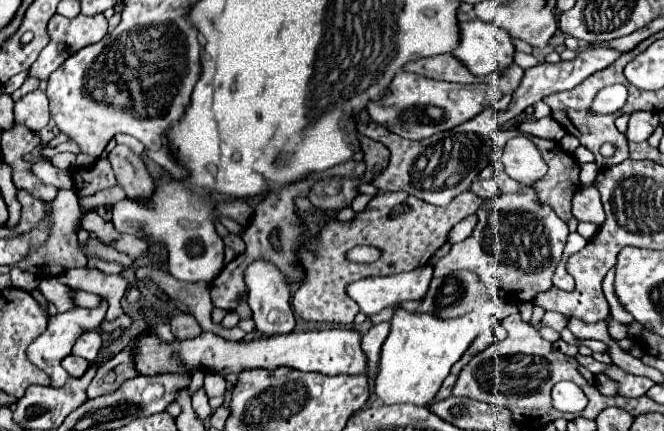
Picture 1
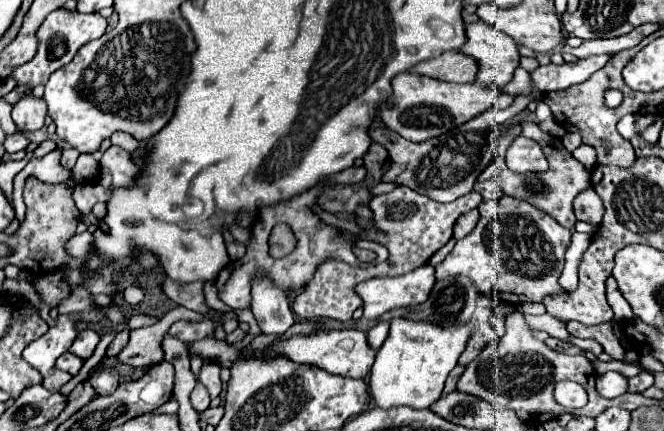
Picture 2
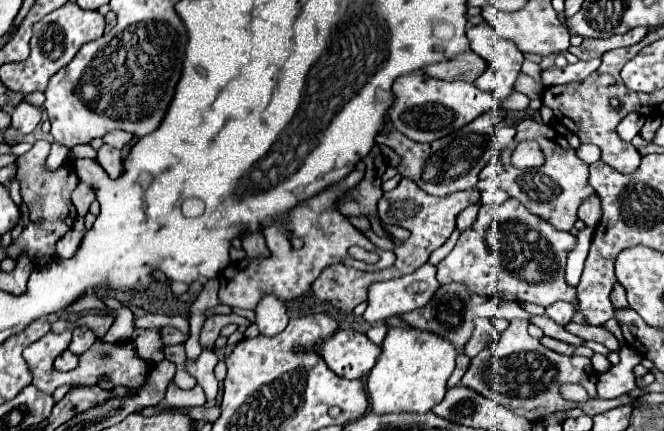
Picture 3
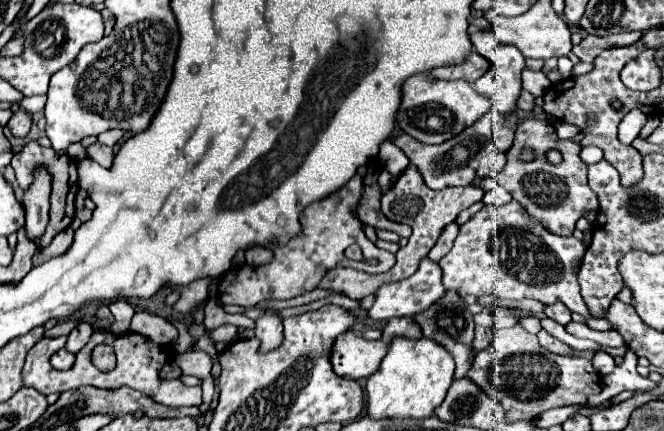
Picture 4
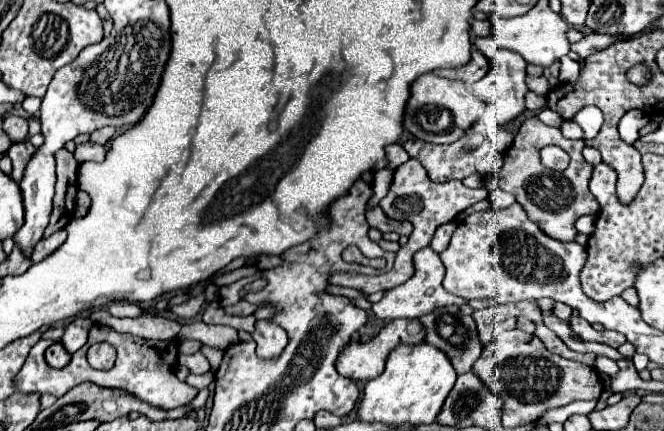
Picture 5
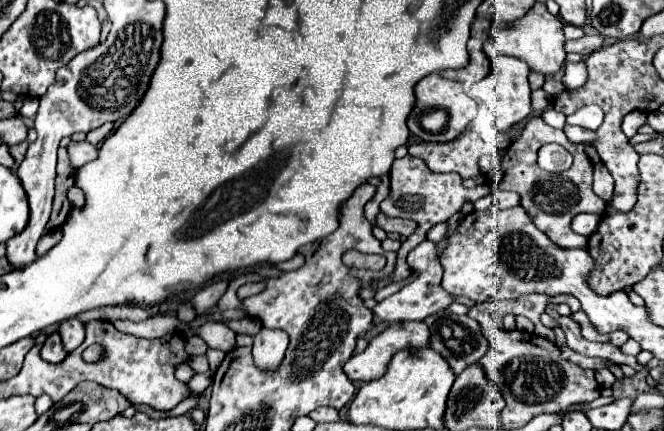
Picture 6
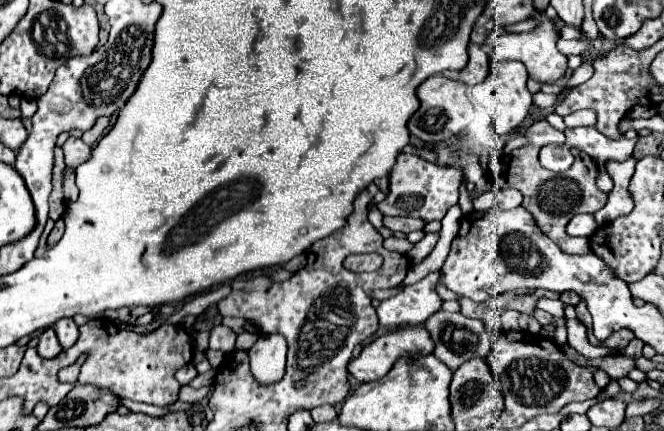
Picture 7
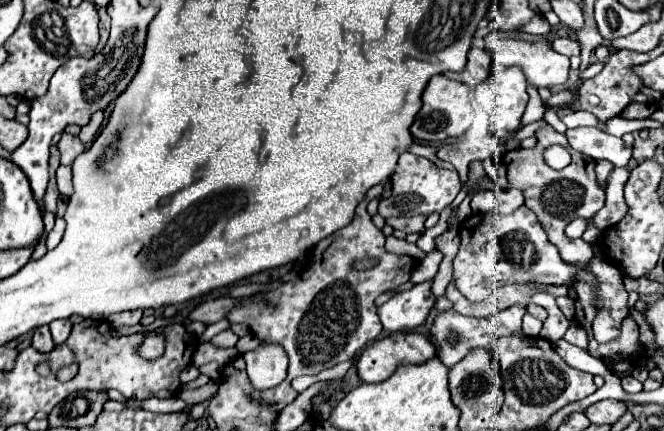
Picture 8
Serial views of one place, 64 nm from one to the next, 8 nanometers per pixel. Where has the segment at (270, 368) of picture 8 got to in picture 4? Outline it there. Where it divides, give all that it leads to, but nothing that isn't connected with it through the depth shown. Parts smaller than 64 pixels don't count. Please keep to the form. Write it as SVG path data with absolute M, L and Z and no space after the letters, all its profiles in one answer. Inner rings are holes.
M268 310L264 316L260 316L256 320L256 328L254 328L256 338L260 340L260 352L270 352L276 350L284 338L282 338L282 322L276 316L274 310Z

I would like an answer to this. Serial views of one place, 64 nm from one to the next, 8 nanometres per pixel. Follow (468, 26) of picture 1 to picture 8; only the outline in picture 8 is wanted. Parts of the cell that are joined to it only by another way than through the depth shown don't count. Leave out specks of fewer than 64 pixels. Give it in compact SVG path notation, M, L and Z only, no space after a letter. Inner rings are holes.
M494 66L492 74L474 88L474 98L476 102L490 114L490 132L504 142L512 132L518 130L520 126L520 118L524 114L524 108L528 104L528 92L526 92L526 78L520 72L520 68L512 66L512 68L504 68L504 66Z

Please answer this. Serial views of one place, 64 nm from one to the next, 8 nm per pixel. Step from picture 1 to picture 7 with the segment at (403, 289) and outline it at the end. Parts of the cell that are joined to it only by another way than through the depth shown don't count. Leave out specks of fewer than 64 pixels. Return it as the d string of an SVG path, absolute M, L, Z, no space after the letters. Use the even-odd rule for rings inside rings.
M428 232L418 244L414 244L414 248L408 252L408 258L412 260L412 264L418 264L424 256L428 256L428 254L432 252L432 248L434 248L436 242L438 242L438 236L440 236L440 234ZM434 272L420 282L406 286L396 296L382 300L382 304L376 308L380 324L392 330L424 324L434 312L440 310L442 304L442 298L434 292L438 278L440 272Z

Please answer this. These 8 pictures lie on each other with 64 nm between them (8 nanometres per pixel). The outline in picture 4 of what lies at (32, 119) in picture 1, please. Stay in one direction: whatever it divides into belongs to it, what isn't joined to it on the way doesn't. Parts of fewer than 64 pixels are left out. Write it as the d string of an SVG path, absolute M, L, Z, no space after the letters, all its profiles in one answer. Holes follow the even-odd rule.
M22 108L16 110L8 122L8 128L10 128L12 136L16 136L16 138L26 138L26 134L30 132L30 126L32 126L32 116Z

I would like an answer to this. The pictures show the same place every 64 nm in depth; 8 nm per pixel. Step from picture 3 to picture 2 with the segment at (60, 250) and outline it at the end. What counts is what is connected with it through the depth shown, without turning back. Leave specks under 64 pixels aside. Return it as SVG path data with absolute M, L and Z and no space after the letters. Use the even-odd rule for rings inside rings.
M90 232L76 234L76 236L74 236L74 242L68 242L68 244L66 244L66 250L72 252L72 258L84 258L84 256L88 256L88 252L90 252L92 240L94 240L94 238L92 238Z

